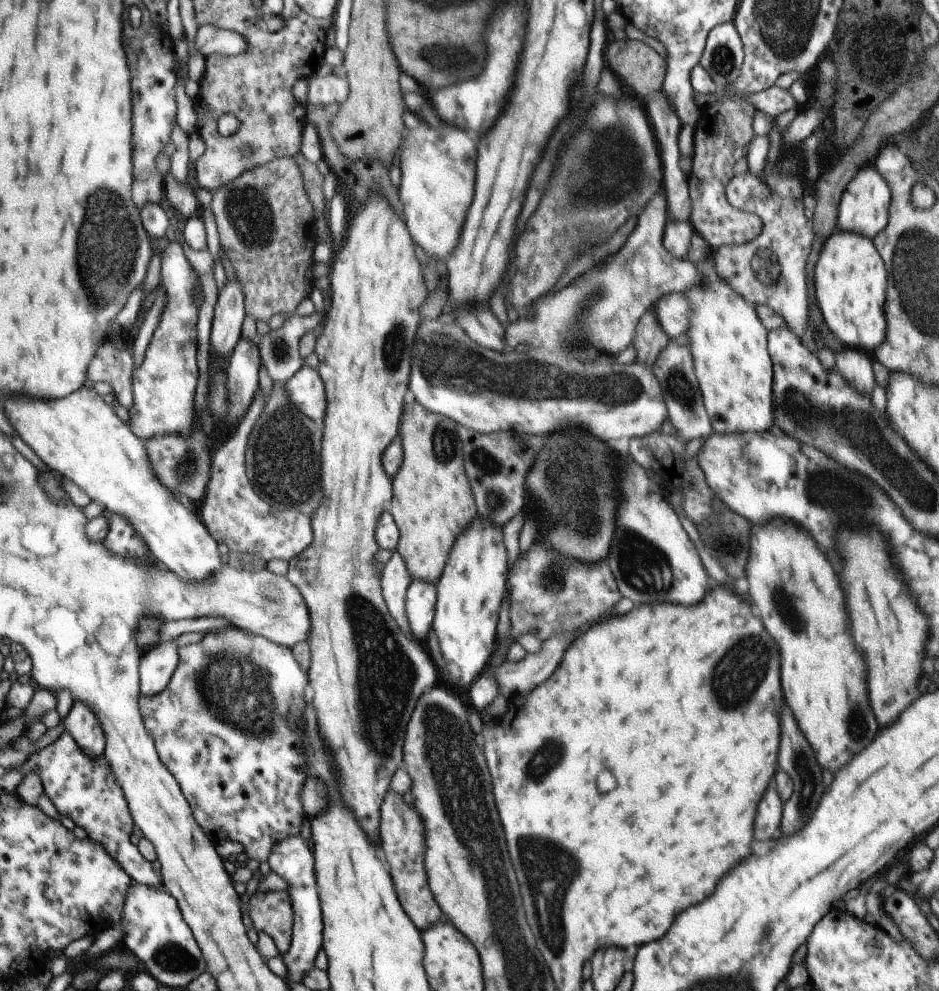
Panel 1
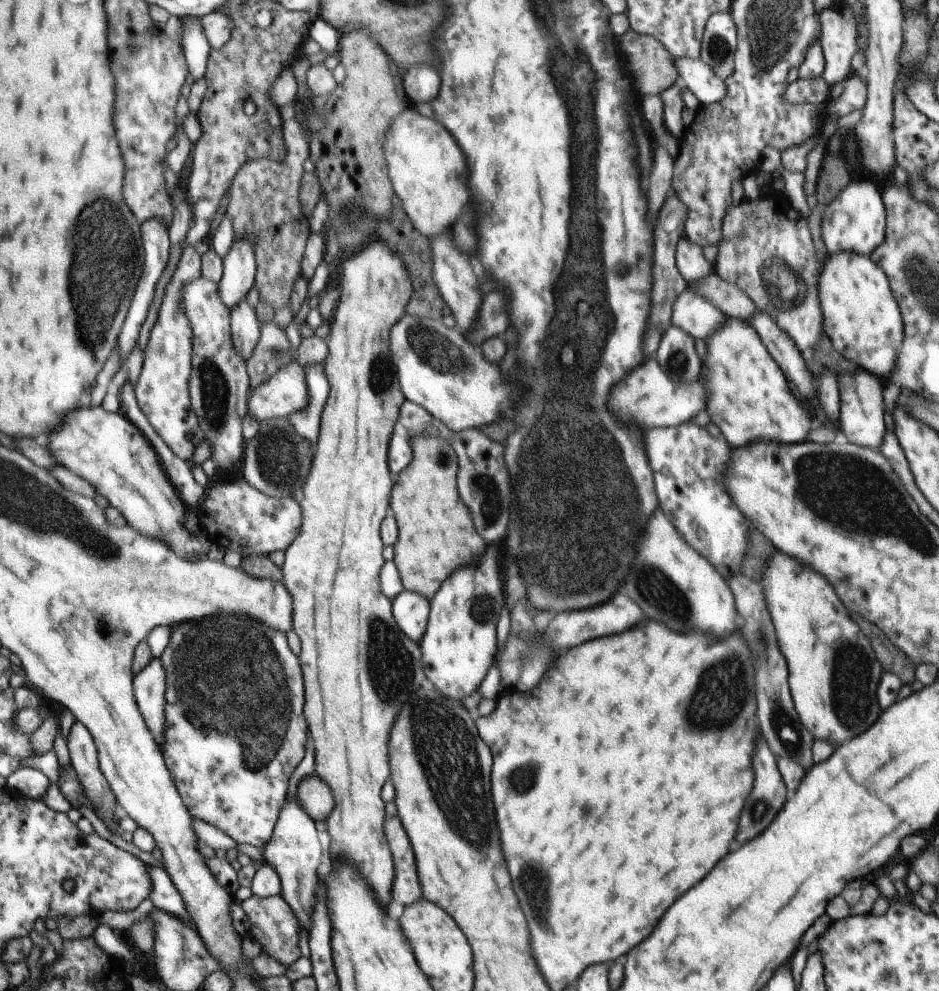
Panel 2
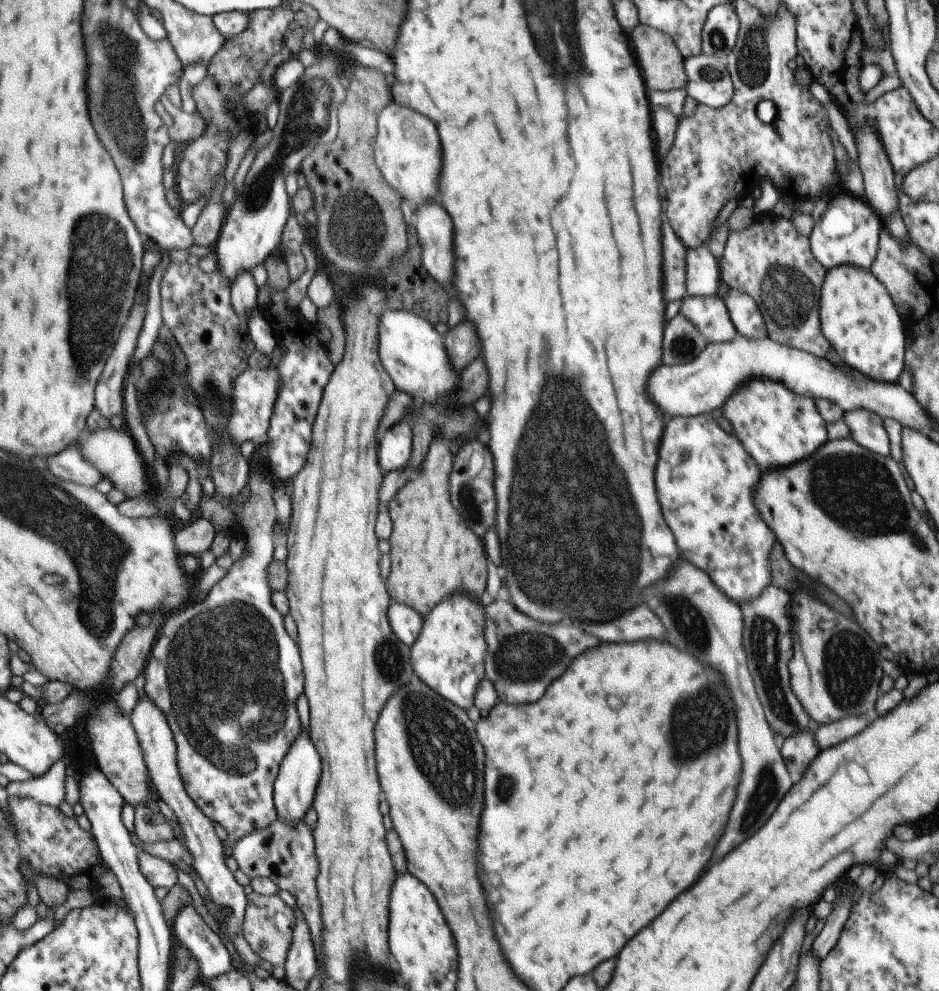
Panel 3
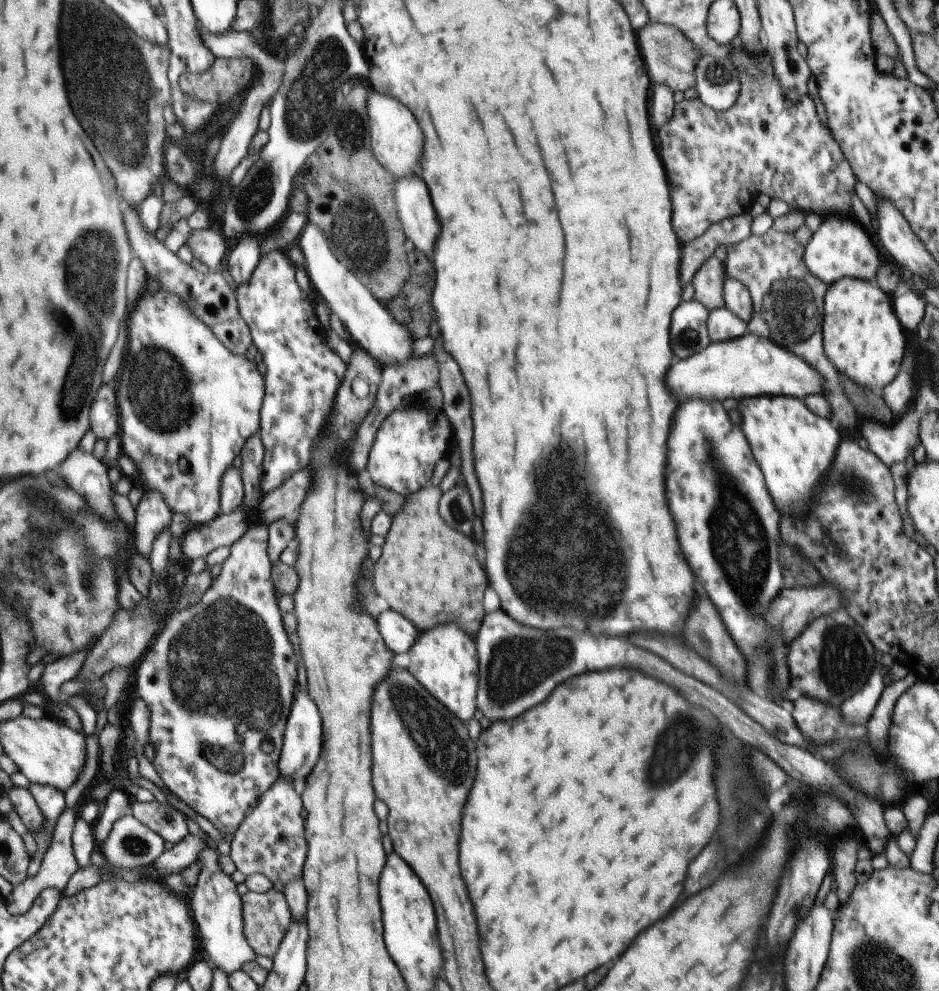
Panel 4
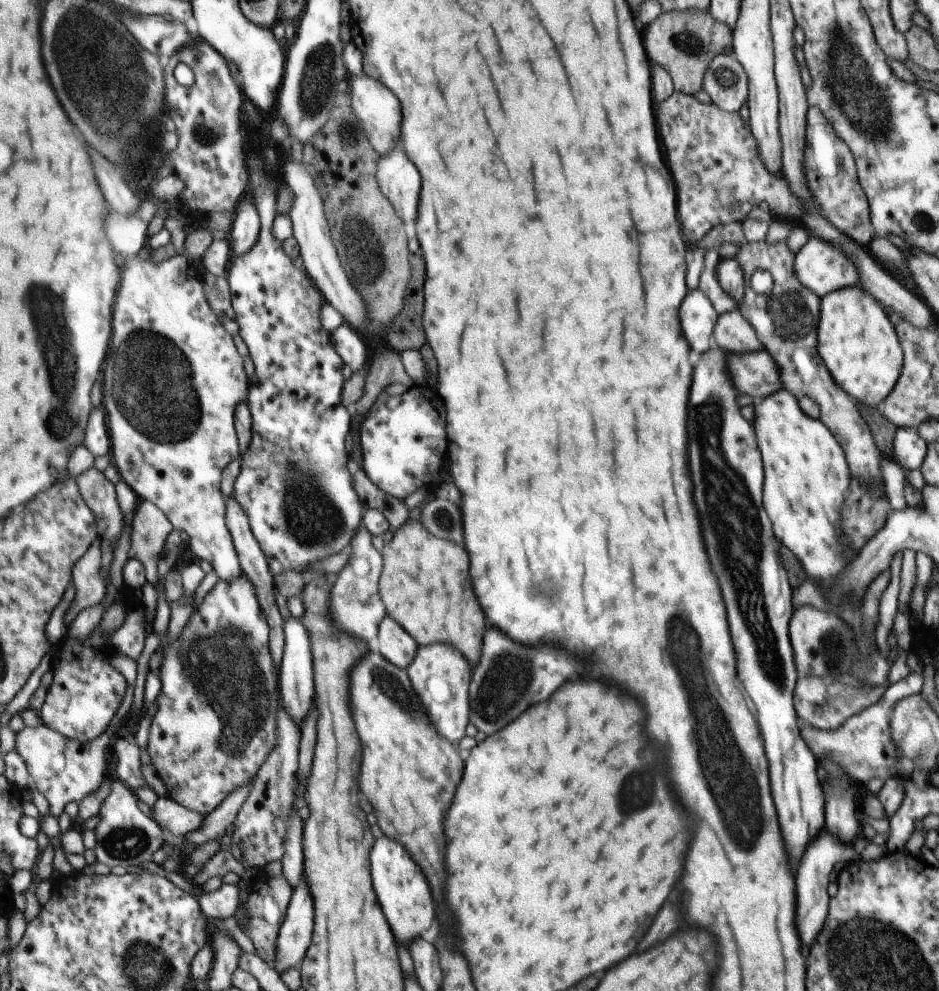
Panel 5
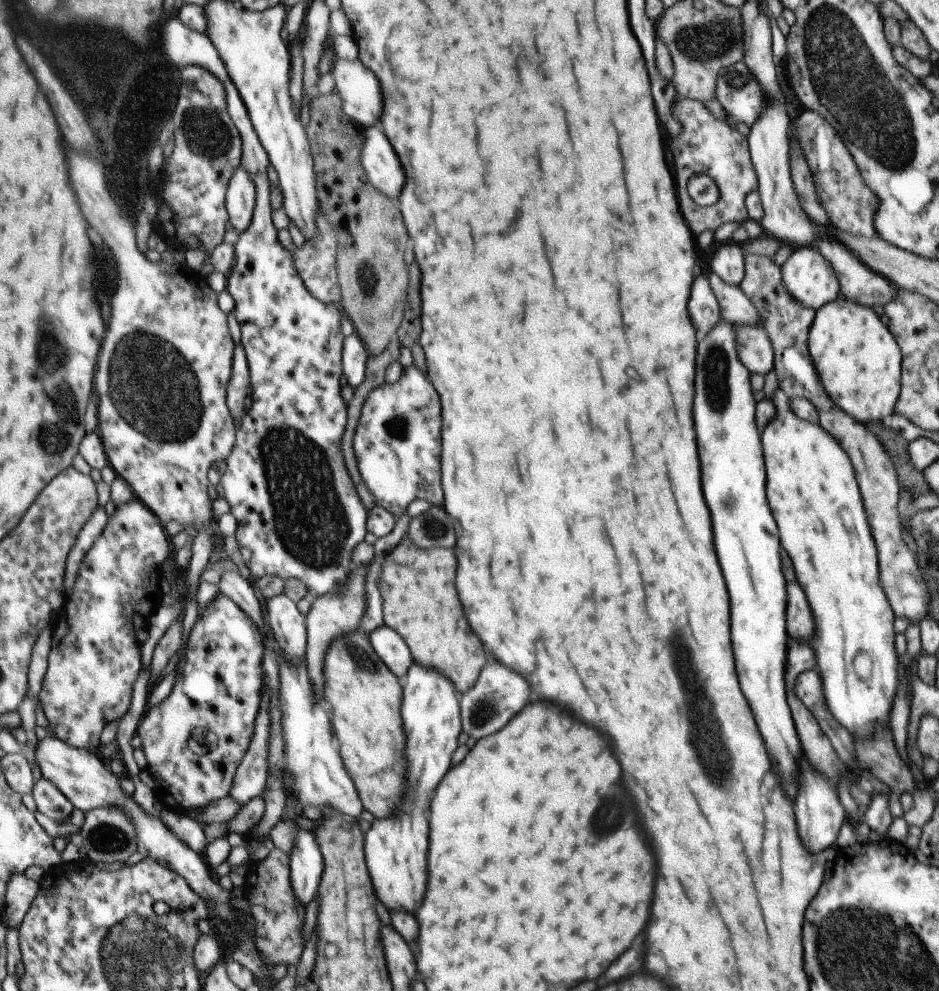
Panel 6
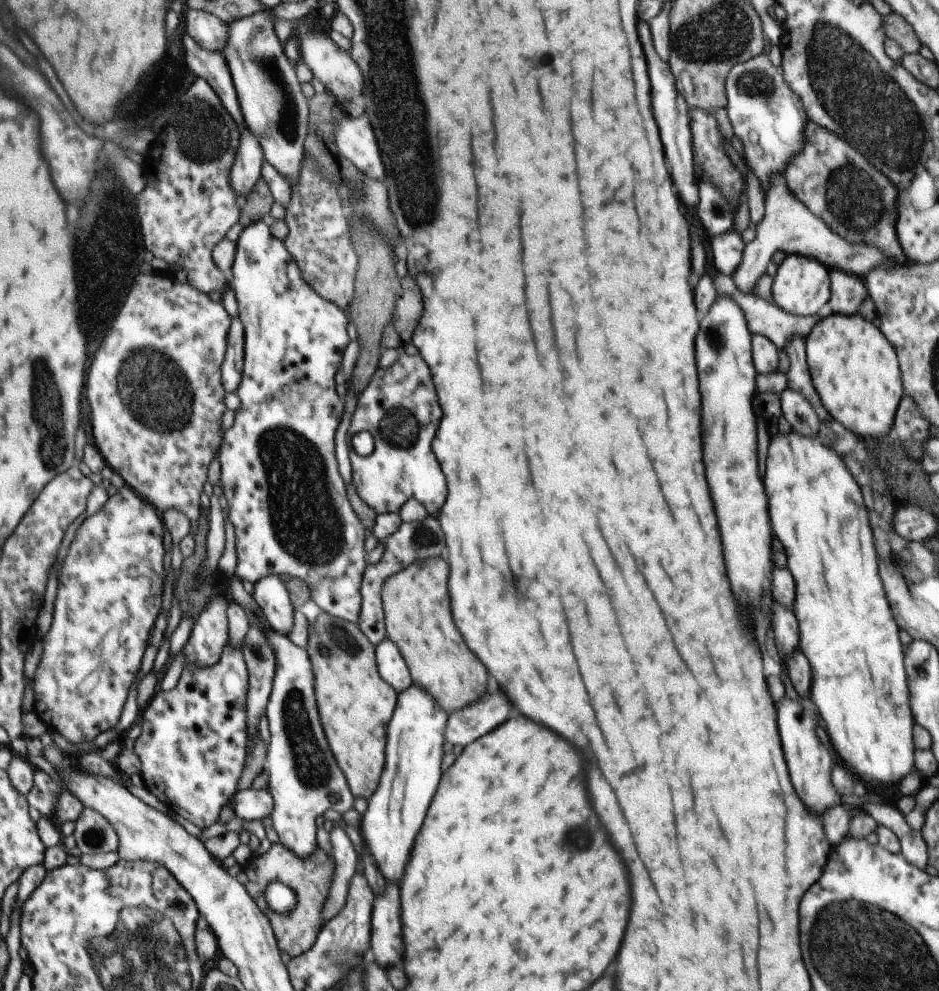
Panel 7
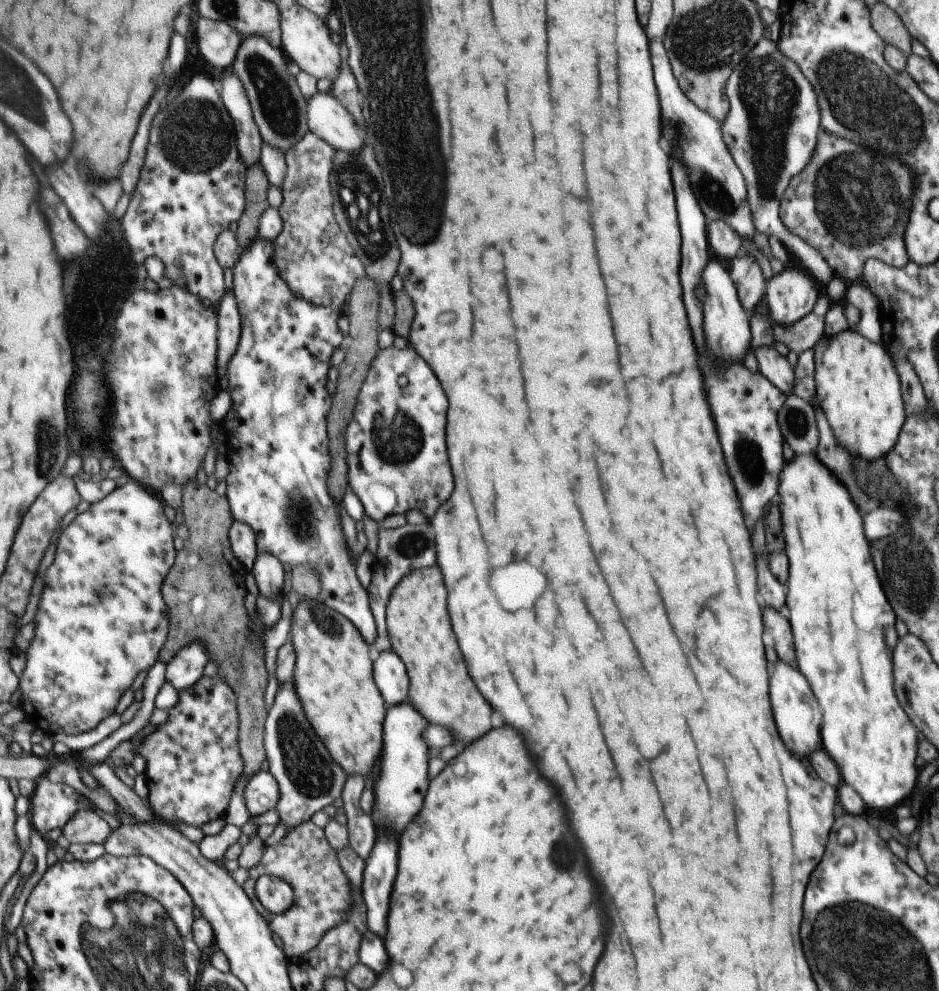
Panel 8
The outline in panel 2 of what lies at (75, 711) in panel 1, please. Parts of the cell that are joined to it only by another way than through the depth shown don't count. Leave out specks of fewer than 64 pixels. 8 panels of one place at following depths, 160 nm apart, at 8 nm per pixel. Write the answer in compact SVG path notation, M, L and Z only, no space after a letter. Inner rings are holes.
M74 721L71 724L69 734L67 734L66 746L69 752L70 766L73 772L76 773L81 788L83 788L83 796L91 804L91 810L103 822L108 831L114 834L119 832L119 820L122 816L122 811L120 811L115 796L109 790L109 786L100 772L92 734L88 732L88 729L83 724Z

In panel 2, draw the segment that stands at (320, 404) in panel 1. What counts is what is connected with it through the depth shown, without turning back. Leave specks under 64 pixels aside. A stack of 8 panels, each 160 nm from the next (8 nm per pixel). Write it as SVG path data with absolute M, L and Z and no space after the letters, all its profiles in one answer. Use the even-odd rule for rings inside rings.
M295 361L267 376L267 380L263 384L257 384L257 388L253 388L253 392L248 392L246 397L246 412L257 424L265 420L287 417L293 412L301 412L305 406L307 406L307 390L303 370Z

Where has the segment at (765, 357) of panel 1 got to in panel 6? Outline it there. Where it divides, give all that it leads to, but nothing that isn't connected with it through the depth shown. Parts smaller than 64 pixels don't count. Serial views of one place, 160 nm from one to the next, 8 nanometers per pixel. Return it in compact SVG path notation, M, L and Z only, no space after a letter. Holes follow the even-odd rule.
M777 388L772 394L772 404L775 410L775 416L765 424L765 428L760 435L760 443L762 446L763 460L765 460L765 496L767 496L767 504L769 504L769 510L773 514L773 520L777 524L777 530L779 530L779 542L781 542L781 548L785 548L785 552L789 554L789 560L793 562L793 570L795 570L795 576L797 576L797 582L799 586L805 590L805 596L807 596L807 602L809 602L809 608L811 608L811 614L813 614L813 622L815 622L815 636L811 640L811 650L815 654L815 660L817 660L817 670L821 674L821 680L823 680L823 696L825 696L825 704L831 712L831 716L843 726L847 728L855 738L867 738L877 726L883 726L887 724L889 720L889 710L891 710L891 702L893 702L893 696L895 696L895 688L897 688L897 656L895 656L895 650L893 650L893 614L891 614L891 608L889 608L889 602L879 586L879 572L877 572L877 552L875 552L875 546L873 546L873 538L869 534L869 528L867 528L867 520L865 520L865 514L863 514L863 506L861 506L861 498L859 498L859 490L857 490L857 484L855 484L855 476L853 476L853 470L851 470L851 464L845 456L845 452L837 446L837 442L827 436L823 429L817 424L807 423L804 420L798 419L790 410L790 395L786 395L781 389ZM857 654L869 654L871 656L871 672L855 672L853 670L853 660Z

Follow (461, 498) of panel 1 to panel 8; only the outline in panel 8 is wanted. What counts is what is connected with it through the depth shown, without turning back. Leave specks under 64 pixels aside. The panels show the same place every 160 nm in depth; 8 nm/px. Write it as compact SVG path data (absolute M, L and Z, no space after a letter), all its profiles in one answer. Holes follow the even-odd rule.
M437 566L420 568L408 572L390 590L385 609L386 633L390 649L405 665L408 676L407 702L419 711L428 723L448 728L455 744L467 744L485 734L491 724L491 708L479 696L477 688L467 676L461 652L451 632L445 586Z

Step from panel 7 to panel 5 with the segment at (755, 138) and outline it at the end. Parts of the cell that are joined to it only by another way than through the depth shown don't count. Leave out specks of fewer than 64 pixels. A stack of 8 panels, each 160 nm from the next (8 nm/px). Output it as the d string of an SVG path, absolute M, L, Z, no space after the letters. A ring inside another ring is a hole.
M723 53L717 54L709 61L703 75L701 89L707 93L711 103L727 112L735 111L737 113L741 104L748 98L746 76L742 66L734 56Z

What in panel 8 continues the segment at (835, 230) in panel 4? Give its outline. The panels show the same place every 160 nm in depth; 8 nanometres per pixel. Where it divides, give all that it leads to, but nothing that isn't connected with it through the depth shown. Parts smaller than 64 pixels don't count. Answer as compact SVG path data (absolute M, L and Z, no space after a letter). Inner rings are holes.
M784 267L766 282L763 294L773 323L790 325L811 312L822 289L803 268Z

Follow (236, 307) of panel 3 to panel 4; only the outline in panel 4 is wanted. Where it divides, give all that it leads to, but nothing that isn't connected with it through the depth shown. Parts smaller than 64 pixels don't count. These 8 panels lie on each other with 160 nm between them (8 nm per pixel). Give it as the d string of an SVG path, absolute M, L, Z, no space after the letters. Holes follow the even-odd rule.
M243 235L230 244L229 256L225 258L226 268L236 285L245 284L260 257L259 238Z

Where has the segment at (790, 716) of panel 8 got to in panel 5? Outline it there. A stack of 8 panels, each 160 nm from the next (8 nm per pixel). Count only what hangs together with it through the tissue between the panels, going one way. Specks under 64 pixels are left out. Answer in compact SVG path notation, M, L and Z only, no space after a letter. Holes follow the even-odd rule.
M821 832L815 842L811 842L799 862L797 876L795 876L795 888L797 888L797 904L795 904L795 924L797 924L797 934L803 944L813 944L817 940L817 934L825 922L825 912L827 912L827 876L831 868L835 866L837 860L857 860L859 856L853 852L851 846L839 844L833 836L827 832Z

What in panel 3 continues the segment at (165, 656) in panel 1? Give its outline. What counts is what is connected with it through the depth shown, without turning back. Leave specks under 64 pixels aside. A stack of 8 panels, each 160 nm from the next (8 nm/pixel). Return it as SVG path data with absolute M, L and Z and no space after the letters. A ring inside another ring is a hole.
M144 694L136 700L130 713L130 721L145 766L150 773L150 780L159 793L158 798L163 800L176 816L176 822L184 837L184 845L189 852L189 856L193 857L192 867L207 887L207 892L209 892L215 906L226 908L229 912L229 916L225 918L223 925L225 931L220 930L220 937L223 940L230 940L234 934L240 932L246 907L246 895L243 893L243 887L237 884L234 879L233 873L225 867L222 852L224 843L219 841L219 838L215 835L213 825L211 825L212 820L197 808L197 805L187 796L183 788L176 767L176 746L163 712Z

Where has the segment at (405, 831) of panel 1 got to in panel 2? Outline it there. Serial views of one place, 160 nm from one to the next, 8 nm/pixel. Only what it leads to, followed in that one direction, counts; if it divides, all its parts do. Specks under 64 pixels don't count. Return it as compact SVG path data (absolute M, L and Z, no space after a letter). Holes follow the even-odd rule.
M397 816L385 818L383 830L385 830L387 846L389 846L391 856L393 856L391 902L399 904L399 906L405 906L405 904L412 904L421 900L422 896L417 882L413 852Z

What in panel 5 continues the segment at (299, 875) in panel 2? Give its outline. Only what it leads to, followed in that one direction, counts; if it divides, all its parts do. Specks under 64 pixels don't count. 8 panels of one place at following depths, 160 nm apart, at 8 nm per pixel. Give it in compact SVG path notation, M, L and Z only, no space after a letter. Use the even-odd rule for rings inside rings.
M298 618L283 619L282 631L284 634L284 651L278 668L278 690L282 708L299 725L308 715L309 708L314 702L314 682L311 680L311 654L309 654L309 635Z

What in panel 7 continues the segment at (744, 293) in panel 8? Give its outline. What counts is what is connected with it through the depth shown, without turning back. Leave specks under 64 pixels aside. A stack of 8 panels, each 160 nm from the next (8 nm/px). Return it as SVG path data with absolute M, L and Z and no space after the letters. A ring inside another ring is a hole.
M777 173L776 175L772 176L772 179L768 180L768 185L766 186L766 191L764 192L764 213L761 217L761 220L755 225L754 228L754 237L749 241L744 243L744 247L742 248L742 257L740 260L740 263L737 265L737 268L734 270L734 273L732 274L731 278L733 279L734 285L736 286L736 289L738 291L744 292L744 293L751 293L751 289L755 286L756 280L760 279L760 276L765 273L765 267L767 264L769 264L769 261L771 261L771 255L775 250L781 249L786 254L793 254L793 255L801 255L806 256L815 260L818 260L822 265L825 265L827 269L841 269L842 271L848 272L851 275L857 275L860 278L863 278L867 273L870 273L873 269L879 269L880 267L884 267L885 269L895 269L897 266L905 266L909 264L910 262L905 262L905 264L897 264L891 257L888 257L886 255L885 251L882 251L880 248L874 247L873 245L867 244L865 242L863 243L850 243L848 240L845 240L845 238L841 238L839 234L835 234L827 225L824 224L824 222L814 214L811 214L807 208L805 208L804 204L801 204L797 198L794 198L792 195L792 192L787 188L786 181L784 174Z

